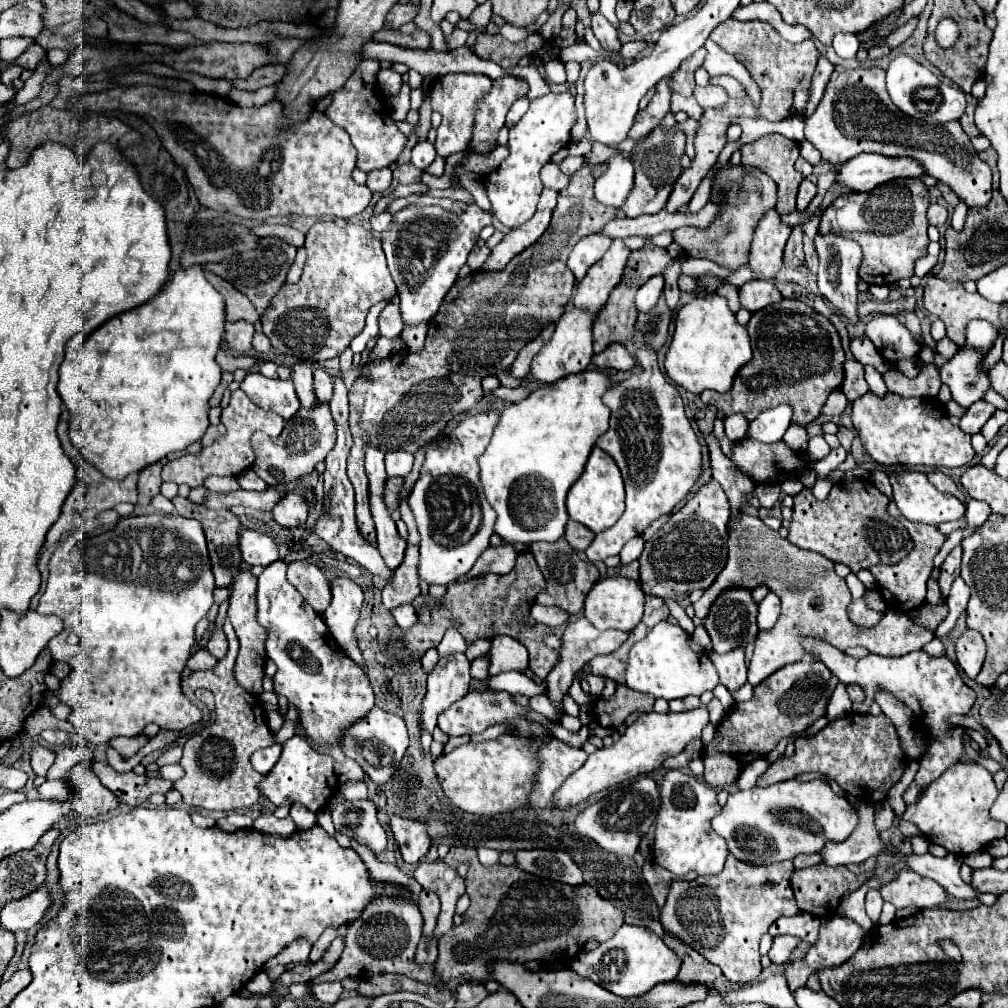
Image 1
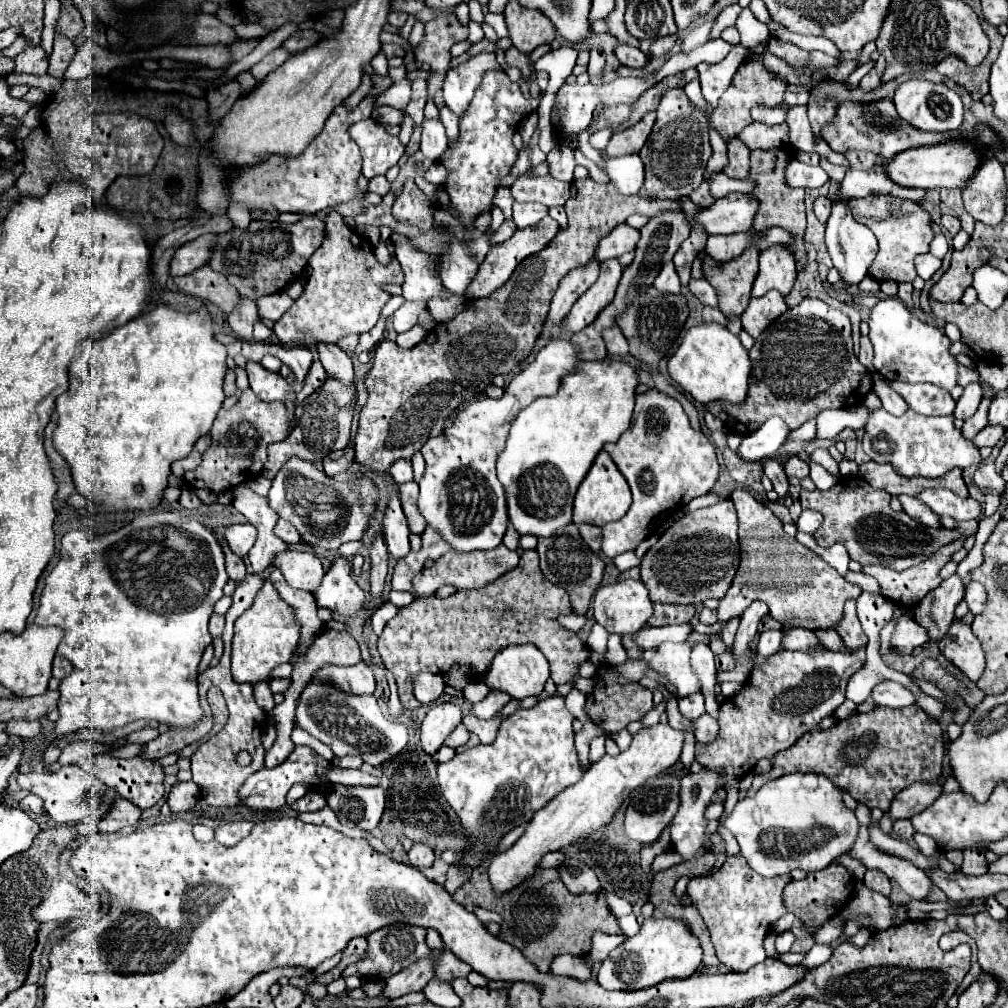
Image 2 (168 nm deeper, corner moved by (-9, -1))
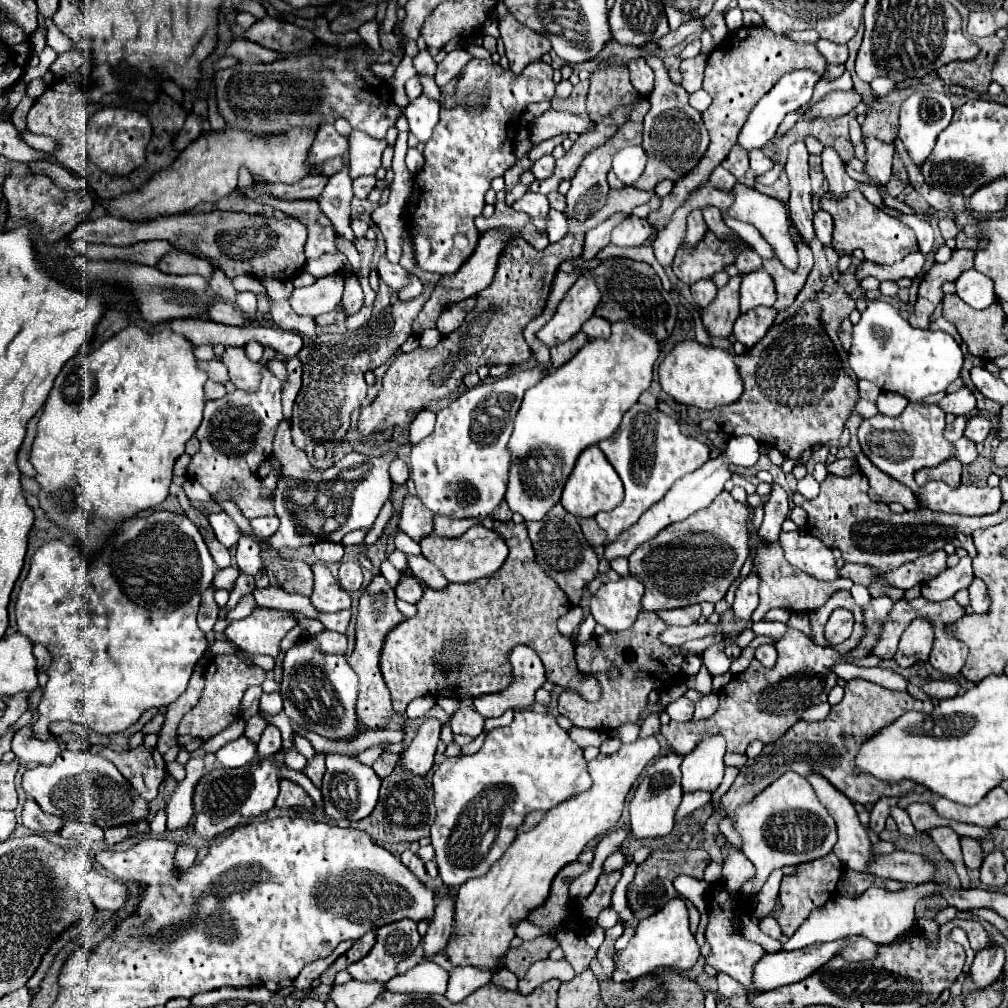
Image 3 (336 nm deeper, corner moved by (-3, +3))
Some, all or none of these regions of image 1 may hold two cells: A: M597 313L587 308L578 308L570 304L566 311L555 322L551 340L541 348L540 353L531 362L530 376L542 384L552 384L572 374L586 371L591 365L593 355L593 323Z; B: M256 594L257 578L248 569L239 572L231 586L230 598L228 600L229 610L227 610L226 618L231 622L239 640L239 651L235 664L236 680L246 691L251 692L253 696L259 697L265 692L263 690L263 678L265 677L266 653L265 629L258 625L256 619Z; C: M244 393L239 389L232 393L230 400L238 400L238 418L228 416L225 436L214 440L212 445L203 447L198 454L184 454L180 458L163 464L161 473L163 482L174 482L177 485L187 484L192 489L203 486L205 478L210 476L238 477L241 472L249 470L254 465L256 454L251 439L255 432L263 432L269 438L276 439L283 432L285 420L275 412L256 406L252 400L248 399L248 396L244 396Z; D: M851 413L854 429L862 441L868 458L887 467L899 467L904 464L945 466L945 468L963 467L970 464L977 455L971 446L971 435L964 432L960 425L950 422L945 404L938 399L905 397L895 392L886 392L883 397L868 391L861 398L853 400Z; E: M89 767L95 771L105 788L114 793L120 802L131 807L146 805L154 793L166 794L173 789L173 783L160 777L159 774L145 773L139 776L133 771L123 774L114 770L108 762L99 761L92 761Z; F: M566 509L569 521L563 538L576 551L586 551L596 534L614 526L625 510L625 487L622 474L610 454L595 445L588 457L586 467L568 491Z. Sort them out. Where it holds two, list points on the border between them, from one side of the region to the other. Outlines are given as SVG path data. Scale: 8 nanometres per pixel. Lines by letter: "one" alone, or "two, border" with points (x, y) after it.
A: one
B: one
C: one
D: one
E: one
F: two, border (569, 519), (578, 521), (594, 535)

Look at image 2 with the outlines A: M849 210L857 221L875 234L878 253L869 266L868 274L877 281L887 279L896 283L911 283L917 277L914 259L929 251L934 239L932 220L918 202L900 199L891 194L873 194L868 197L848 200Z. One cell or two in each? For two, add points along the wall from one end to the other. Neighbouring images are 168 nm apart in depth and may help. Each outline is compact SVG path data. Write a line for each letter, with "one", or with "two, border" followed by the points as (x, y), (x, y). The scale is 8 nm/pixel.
A: one

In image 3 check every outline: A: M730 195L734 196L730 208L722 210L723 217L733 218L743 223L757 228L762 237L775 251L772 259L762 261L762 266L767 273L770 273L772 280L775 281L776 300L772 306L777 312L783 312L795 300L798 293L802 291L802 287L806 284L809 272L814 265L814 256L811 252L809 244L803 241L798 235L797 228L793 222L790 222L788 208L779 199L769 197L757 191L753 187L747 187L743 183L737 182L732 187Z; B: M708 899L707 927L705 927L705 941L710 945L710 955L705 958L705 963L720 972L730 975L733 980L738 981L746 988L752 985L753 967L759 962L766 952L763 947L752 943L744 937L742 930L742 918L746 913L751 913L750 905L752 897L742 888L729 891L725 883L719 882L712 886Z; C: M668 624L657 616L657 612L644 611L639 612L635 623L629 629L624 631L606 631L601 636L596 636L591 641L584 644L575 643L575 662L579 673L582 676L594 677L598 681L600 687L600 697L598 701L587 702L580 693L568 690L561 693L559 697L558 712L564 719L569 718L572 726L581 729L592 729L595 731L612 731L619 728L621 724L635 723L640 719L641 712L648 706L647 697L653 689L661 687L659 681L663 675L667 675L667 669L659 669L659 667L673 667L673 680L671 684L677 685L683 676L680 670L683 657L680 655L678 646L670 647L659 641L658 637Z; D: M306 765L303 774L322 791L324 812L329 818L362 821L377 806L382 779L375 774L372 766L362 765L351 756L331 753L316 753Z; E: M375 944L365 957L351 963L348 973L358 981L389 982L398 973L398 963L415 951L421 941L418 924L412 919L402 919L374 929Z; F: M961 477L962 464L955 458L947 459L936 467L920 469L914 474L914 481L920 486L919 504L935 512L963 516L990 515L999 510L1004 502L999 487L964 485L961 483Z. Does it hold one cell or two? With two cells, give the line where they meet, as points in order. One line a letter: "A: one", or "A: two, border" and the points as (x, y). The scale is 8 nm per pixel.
A: two, border (790, 222), (789, 234), (797, 251), (798, 261), (794, 268), (789, 268), (776, 256)
B: one
C: one
D: two, border (324, 754), (324, 772), (320, 787)
E: one
F: two, border (962, 484), (952, 487), (942, 480), (936, 479), (928, 480), (920, 486)

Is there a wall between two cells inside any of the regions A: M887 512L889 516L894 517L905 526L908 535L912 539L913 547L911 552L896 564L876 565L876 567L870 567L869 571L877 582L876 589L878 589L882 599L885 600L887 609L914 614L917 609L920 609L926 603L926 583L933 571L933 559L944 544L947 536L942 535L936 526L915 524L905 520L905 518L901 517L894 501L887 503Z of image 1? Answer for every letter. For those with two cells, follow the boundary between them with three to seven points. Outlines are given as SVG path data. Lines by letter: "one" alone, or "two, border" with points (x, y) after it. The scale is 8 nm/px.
A: one

